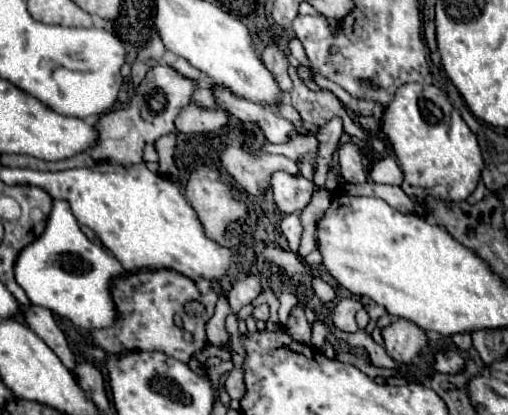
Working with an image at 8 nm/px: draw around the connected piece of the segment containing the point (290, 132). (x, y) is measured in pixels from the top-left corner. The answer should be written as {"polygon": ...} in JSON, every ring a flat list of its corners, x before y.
{"polygon":[[215,86,215,100,219,102,219,106,231,112,237,120,249,122,261,128,265,138,273,144,289,144,301,136,301,132,273,108,265,108,261,104,249,104,249,100,237,100,237,96,217,86]]}

